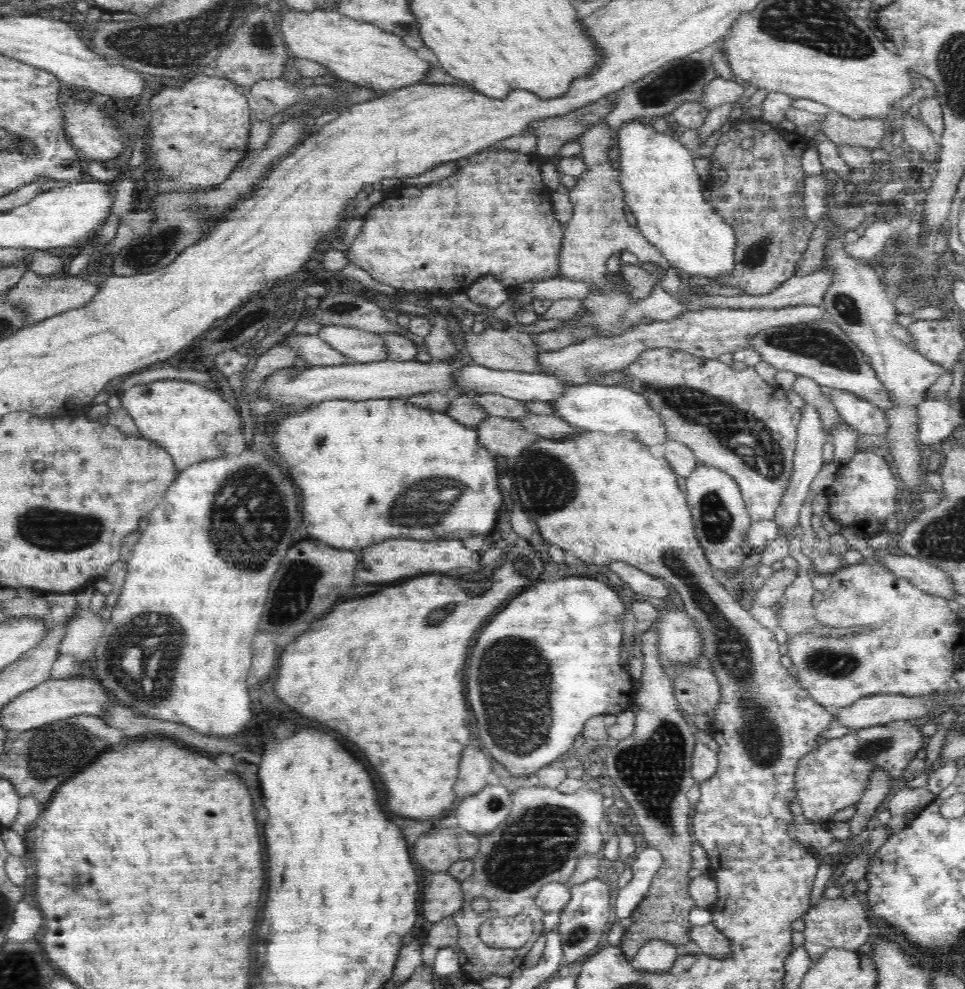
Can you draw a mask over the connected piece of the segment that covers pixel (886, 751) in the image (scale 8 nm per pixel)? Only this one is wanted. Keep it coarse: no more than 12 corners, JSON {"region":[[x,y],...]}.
{"region":[[893,720],[834,737],[797,762],[804,819],[830,830],[875,767],[898,780],[924,734]]}

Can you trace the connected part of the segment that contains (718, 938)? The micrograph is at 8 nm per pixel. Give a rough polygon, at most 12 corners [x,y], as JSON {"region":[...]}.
{"region":[[716,925],[692,926],[698,952],[712,958],[732,954],[732,941]]}

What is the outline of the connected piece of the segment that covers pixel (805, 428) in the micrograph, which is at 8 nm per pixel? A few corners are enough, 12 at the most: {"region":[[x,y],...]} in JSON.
{"region":[[801,409],[791,482],[773,518],[786,537],[820,472],[828,434]]}

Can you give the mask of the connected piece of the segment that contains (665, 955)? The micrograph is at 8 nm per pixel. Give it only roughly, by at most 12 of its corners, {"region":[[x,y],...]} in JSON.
{"region":[[654,939],[630,963],[642,972],[668,972],[681,950]]}

